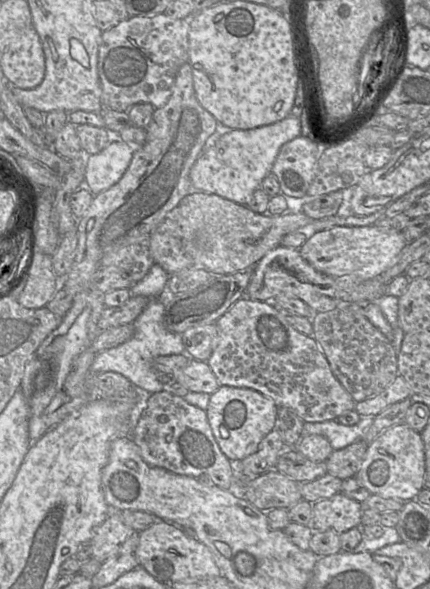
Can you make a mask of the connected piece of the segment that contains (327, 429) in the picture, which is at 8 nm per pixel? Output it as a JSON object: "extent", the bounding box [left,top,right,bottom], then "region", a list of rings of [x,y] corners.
{"extent":[302,416,375,451],"region":[[[375,416],[362,417],[355,425],[345,426],[336,420],[319,423],[305,422],[302,430],[302,438],[309,435],[325,437],[334,451],[344,449],[358,441],[362,441],[365,431],[372,425]]]}

